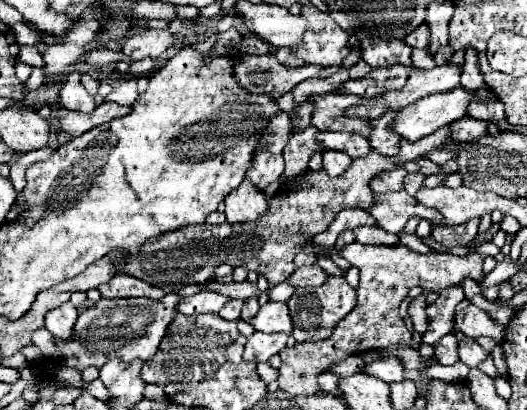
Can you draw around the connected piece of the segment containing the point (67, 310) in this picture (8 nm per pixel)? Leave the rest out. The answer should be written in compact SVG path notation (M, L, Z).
M68 302L68 304L62 304L60 308L54 308L52 312L48 312L48 316L46 316L46 328L56 338L70 340L74 324L76 324L76 318L78 318L78 310Z

